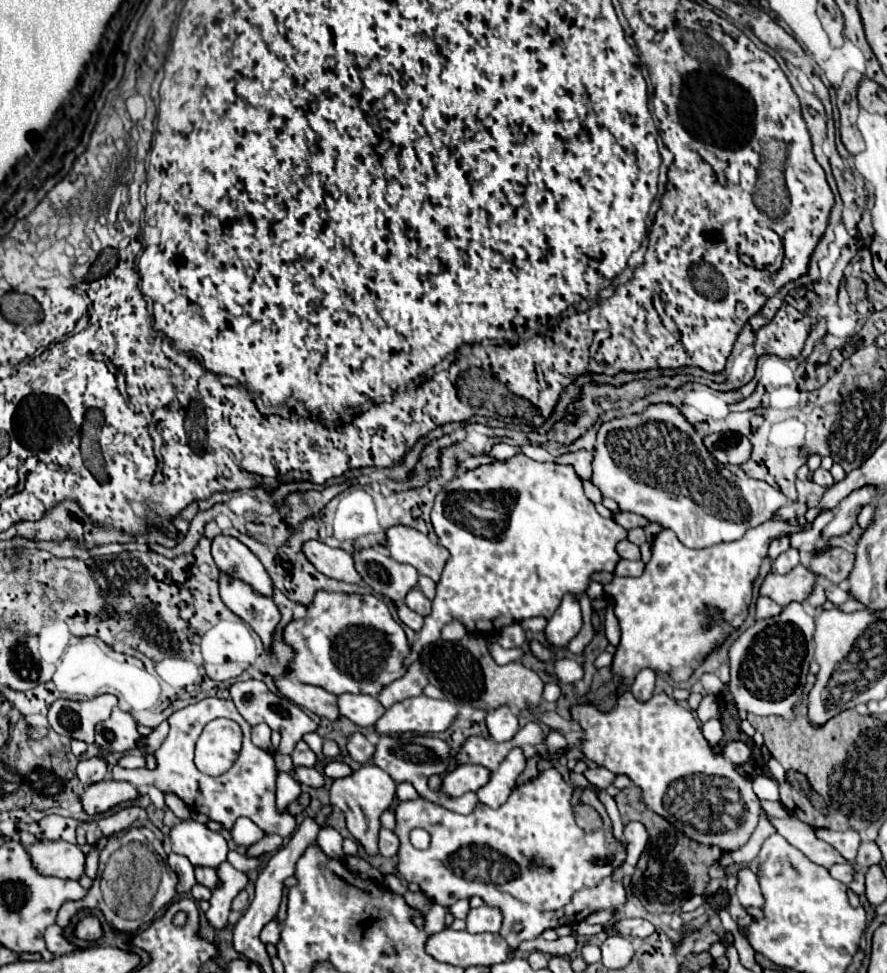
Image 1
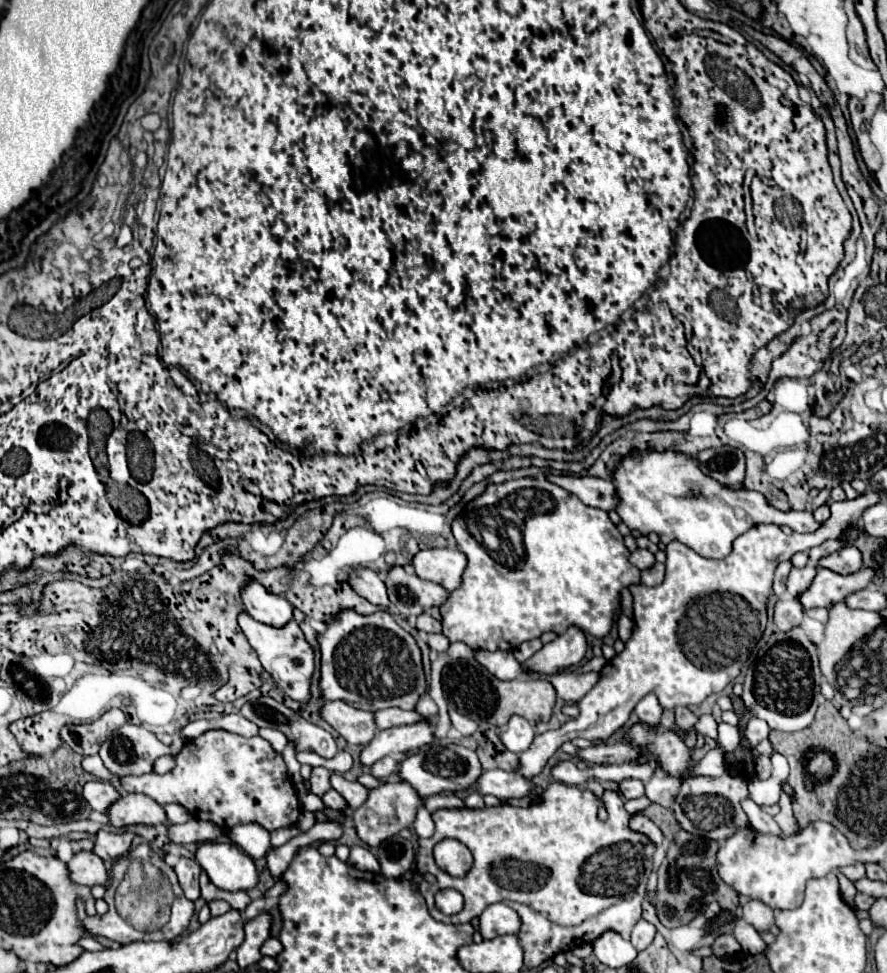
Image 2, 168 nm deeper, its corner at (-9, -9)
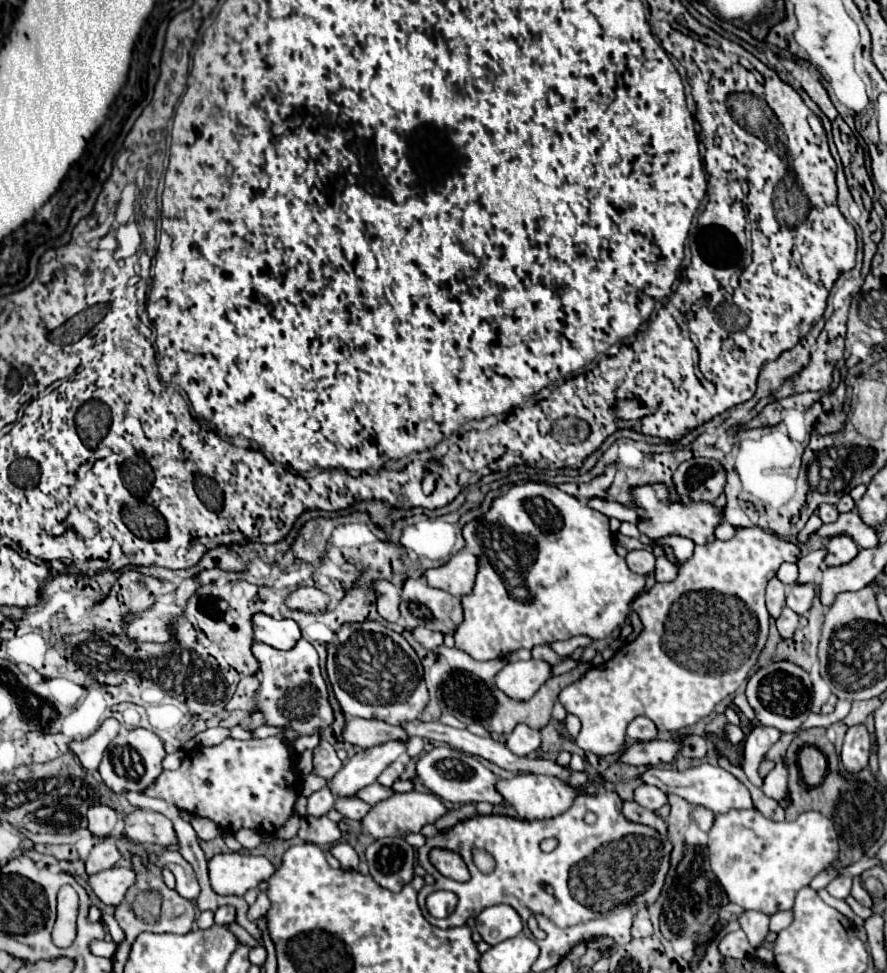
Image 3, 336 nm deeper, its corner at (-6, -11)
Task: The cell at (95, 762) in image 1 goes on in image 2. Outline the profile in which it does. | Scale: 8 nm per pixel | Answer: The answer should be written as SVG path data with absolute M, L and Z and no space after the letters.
M87 782L85 784L85 800L87 804L101 814L107 814L109 806L119 798L121 794L109 784L109 782Z

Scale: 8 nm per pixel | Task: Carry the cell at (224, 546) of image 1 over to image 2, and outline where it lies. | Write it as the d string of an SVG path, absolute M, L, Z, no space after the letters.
M251 582L249 586L245 586L241 596L243 596L247 614L261 624L283 628L293 618L293 606L285 598L267 592L257 582Z

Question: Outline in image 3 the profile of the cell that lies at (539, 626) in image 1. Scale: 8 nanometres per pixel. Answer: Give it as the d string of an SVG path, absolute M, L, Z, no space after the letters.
M575 636L566 641L555 641L549 646L560 656L567 656L577 648L586 648L590 642L592 640L587 636Z

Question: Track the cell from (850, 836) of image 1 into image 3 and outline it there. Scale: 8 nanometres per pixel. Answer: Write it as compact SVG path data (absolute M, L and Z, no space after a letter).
M842 874L842 876L836 876L828 886L826 890L834 896L834 898L846 898L850 894L850 888L852 888L852 878L848 874Z

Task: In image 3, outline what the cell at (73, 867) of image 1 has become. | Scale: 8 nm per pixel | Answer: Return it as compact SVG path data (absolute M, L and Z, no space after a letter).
M108 868L94 876L86 876L86 882L92 886L94 894L110 906L118 906L128 890L136 880L132 868Z

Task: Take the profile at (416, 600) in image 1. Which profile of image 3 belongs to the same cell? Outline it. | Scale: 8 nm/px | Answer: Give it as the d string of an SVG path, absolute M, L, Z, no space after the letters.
M416 628L412 634L426 650L436 650L442 644L440 632L434 632L434 630L428 630L428 628Z

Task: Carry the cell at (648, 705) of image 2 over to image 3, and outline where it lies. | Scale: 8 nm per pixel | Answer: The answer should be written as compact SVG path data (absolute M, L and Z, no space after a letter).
M636 716L630 724L628 724L628 736L640 742L648 742L654 740L658 734L658 730L654 728L654 722L646 716Z

